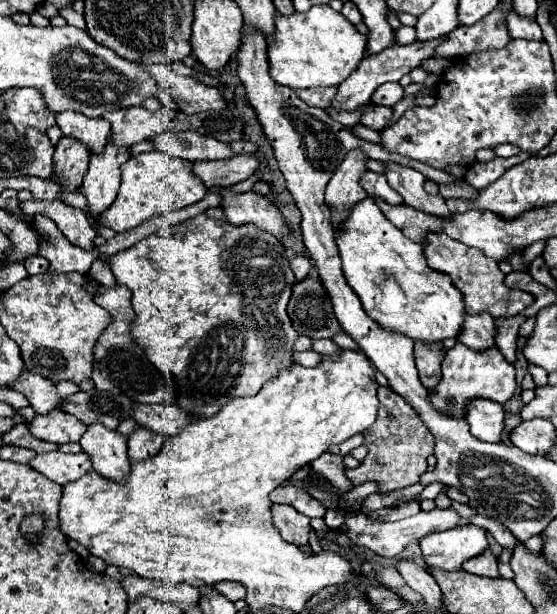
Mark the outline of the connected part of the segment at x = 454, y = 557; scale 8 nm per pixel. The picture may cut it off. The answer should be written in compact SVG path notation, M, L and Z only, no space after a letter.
M472 524L456 526L452 530L424 536L420 540L420 548L428 566L458 570L464 560L474 558L488 548L486 530Z

